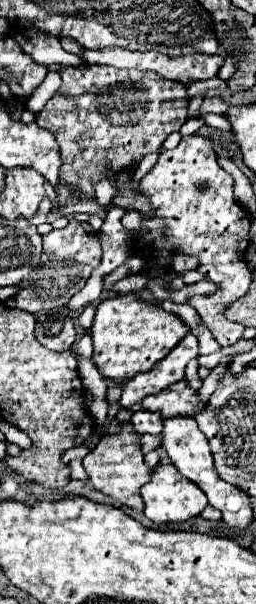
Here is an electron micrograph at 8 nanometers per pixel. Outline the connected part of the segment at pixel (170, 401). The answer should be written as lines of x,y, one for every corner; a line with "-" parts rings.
178,381
166,387
166,391
160,391
158,395
148,395
140,401
140,405
146,411
158,411
162,417
194,415
204,407
196,391
192,391
186,381

